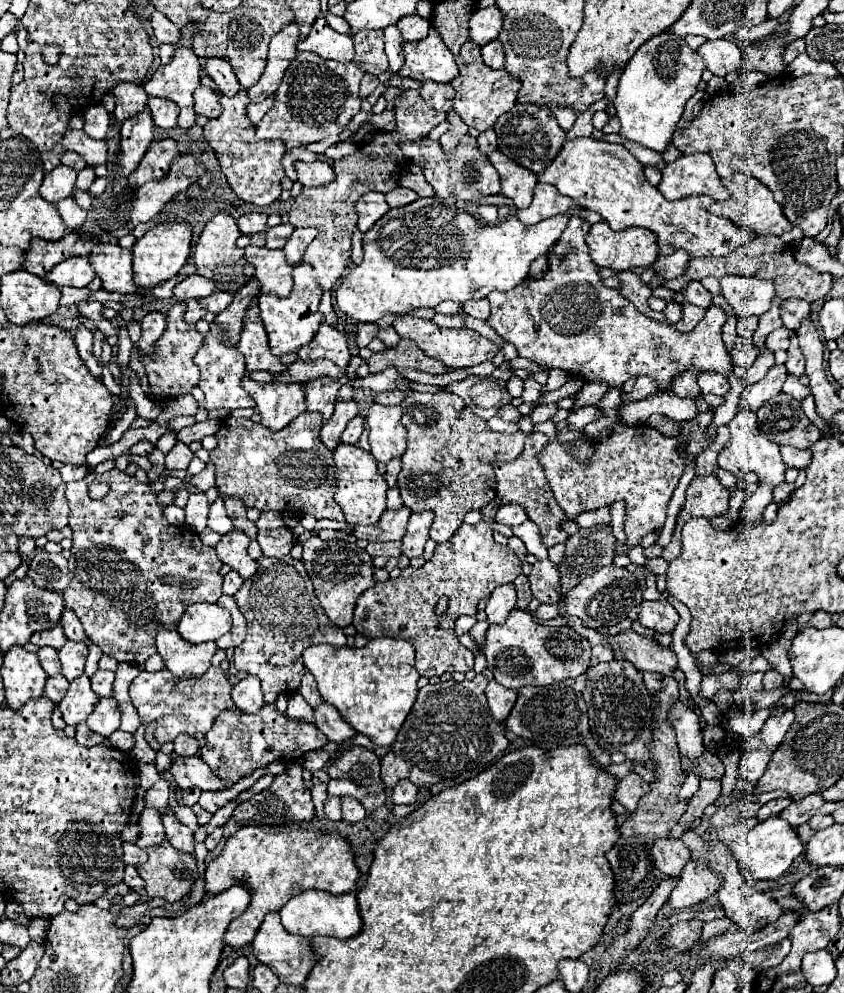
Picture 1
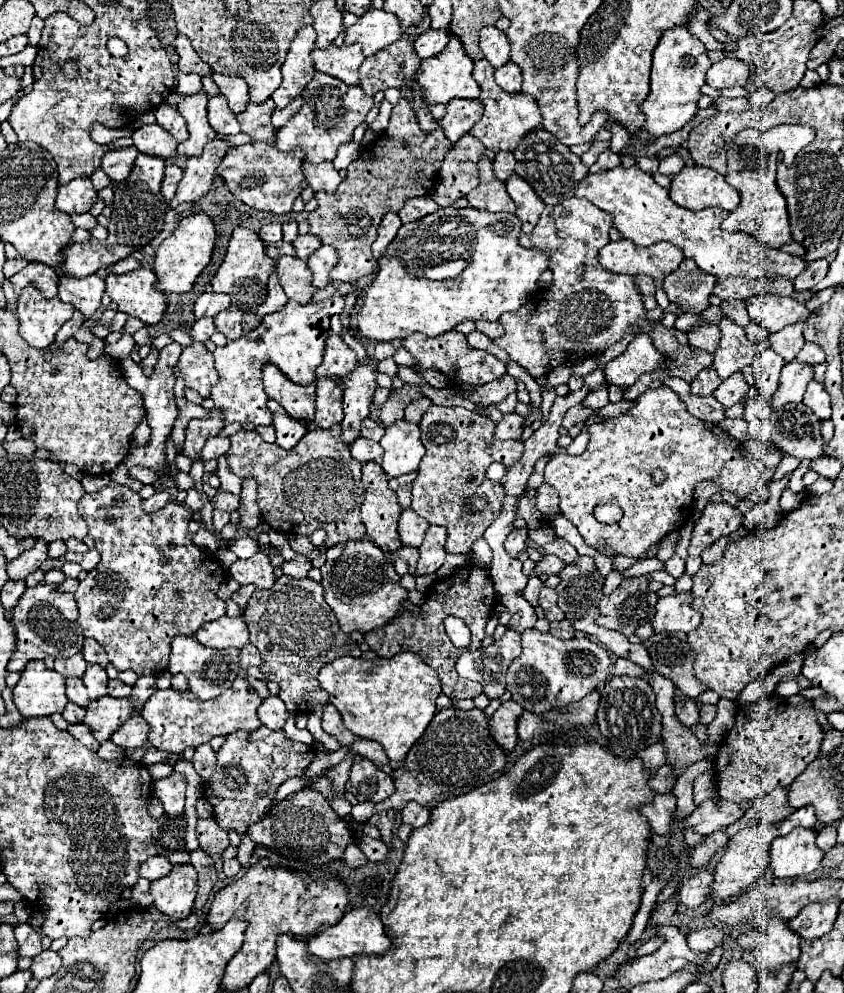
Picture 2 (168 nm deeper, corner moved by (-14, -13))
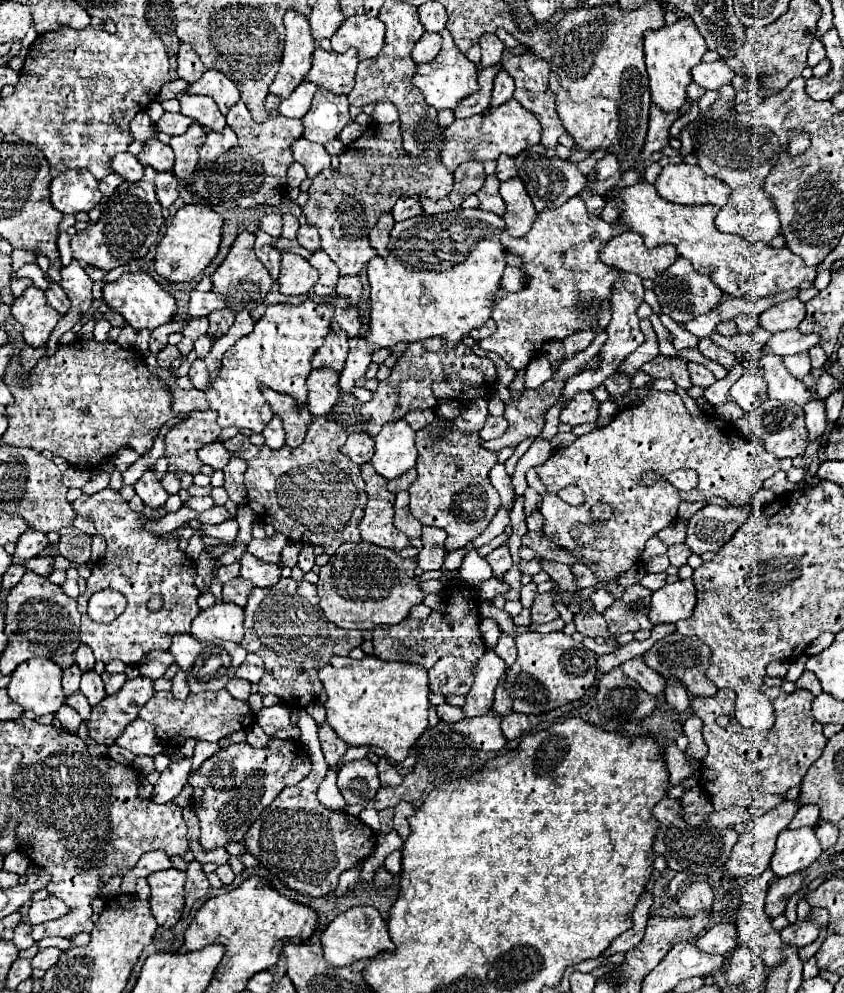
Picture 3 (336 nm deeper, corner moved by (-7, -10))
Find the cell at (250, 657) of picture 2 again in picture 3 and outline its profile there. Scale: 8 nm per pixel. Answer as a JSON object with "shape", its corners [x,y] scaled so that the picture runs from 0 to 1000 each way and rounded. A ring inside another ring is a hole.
{"shape":[[[294,658],[289,670],[284,670],[280,676],[282,684],[291,684],[296,688],[306,688],[310,684],[310,680],[313,680],[313,668],[303,658]]]}

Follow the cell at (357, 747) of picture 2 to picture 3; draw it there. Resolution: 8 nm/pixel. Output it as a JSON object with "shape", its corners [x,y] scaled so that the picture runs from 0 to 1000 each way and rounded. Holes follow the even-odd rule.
{"shape":[[[450,762],[448,766],[448,780],[450,780],[453,791],[460,791],[460,793],[472,793],[479,787],[479,782],[464,770],[460,770],[455,762]]]}

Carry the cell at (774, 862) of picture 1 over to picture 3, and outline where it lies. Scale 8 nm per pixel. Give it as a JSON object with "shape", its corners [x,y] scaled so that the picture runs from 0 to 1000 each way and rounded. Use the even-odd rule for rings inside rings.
{"shape":[[[964,833],[929,835],[919,847],[919,859],[915,863],[915,877],[919,883],[934,883],[948,879],[962,871],[974,859],[974,853],[964,841]]]}

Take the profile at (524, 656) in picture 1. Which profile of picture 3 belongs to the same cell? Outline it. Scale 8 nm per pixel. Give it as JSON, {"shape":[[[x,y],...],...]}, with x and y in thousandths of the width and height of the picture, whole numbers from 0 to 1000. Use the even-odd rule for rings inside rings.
{"shape":[[[618,637],[611,641],[611,654],[614,664],[600,678],[600,696],[614,718],[649,718],[687,704],[706,686],[706,658],[668,637]]]}

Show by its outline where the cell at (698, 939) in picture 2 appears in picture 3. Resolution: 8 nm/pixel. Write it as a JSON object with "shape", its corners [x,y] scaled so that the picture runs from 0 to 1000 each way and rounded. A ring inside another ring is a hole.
{"shape":[[[867,930],[846,932],[844,936],[834,938],[829,946],[825,946],[825,954],[829,954],[834,960],[860,962],[863,958],[872,956],[872,952],[874,952],[874,942],[872,942],[872,932]]]}

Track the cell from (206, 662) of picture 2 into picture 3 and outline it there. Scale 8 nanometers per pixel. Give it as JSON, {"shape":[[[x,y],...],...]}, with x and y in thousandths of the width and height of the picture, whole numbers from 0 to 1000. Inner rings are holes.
{"shape":[[[213,637],[204,641],[201,658],[209,662],[209,668],[220,678],[227,698],[263,694],[277,682],[280,674],[289,668],[289,664],[294,660],[291,654],[287,654],[282,648],[273,648],[273,646],[258,646],[258,648],[235,646],[227,639],[213,639]]]}

